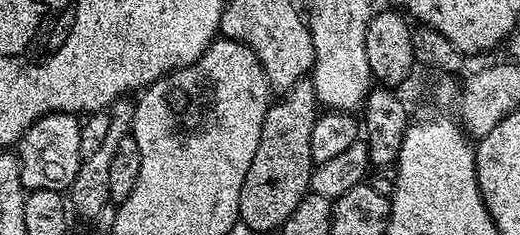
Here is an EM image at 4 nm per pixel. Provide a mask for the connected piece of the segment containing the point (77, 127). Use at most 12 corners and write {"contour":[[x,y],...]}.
{"contour":[[44,114],[16,143],[23,191],[69,191],[82,122]]}

